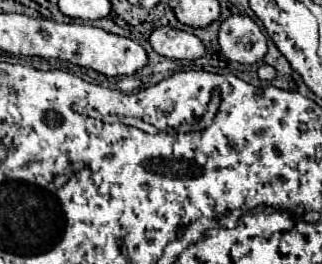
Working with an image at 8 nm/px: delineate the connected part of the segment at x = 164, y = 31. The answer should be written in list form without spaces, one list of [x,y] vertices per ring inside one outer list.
[[[159,27],[151,33],[149,37],[151,47],[155,53],[169,57],[169,59],[179,59],[179,61],[195,61],[205,55],[205,45],[201,43],[199,37],[173,29],[173,27]]]

